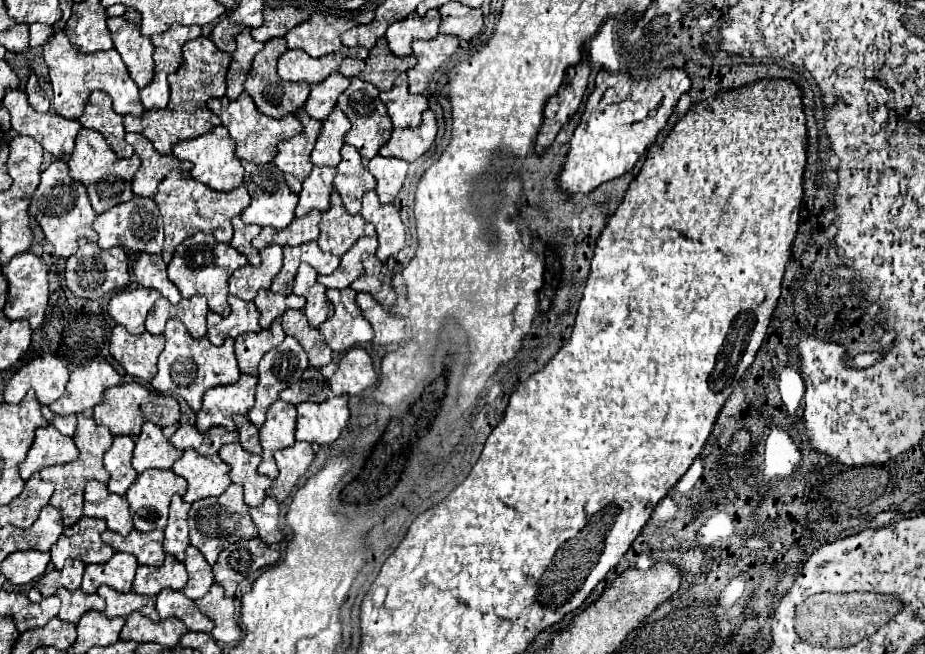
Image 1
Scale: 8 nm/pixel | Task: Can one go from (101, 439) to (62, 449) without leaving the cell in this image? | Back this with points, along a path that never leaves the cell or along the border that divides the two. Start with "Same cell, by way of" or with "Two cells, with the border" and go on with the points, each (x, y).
Two cells, with the border (40, 472), (42, 469), (51, 466), (71, 463), (78, 458), (79, 451), (73, 437)

